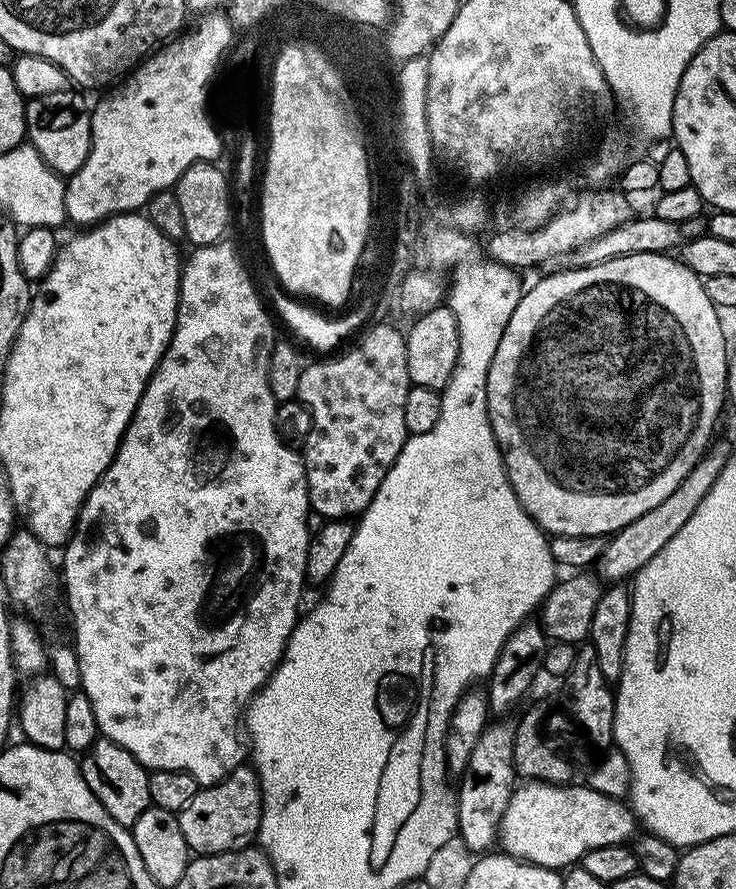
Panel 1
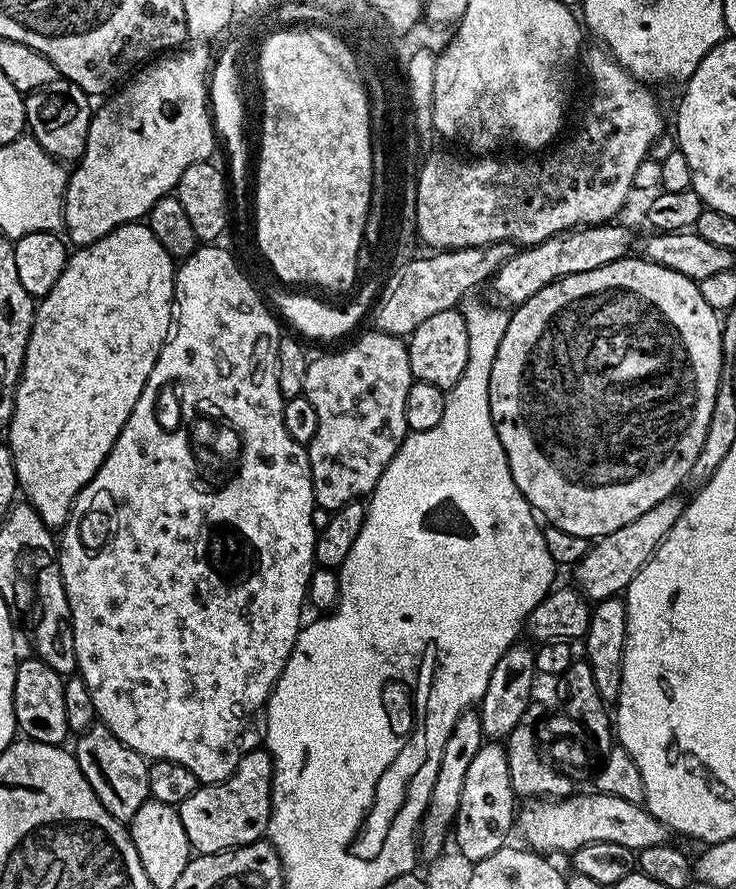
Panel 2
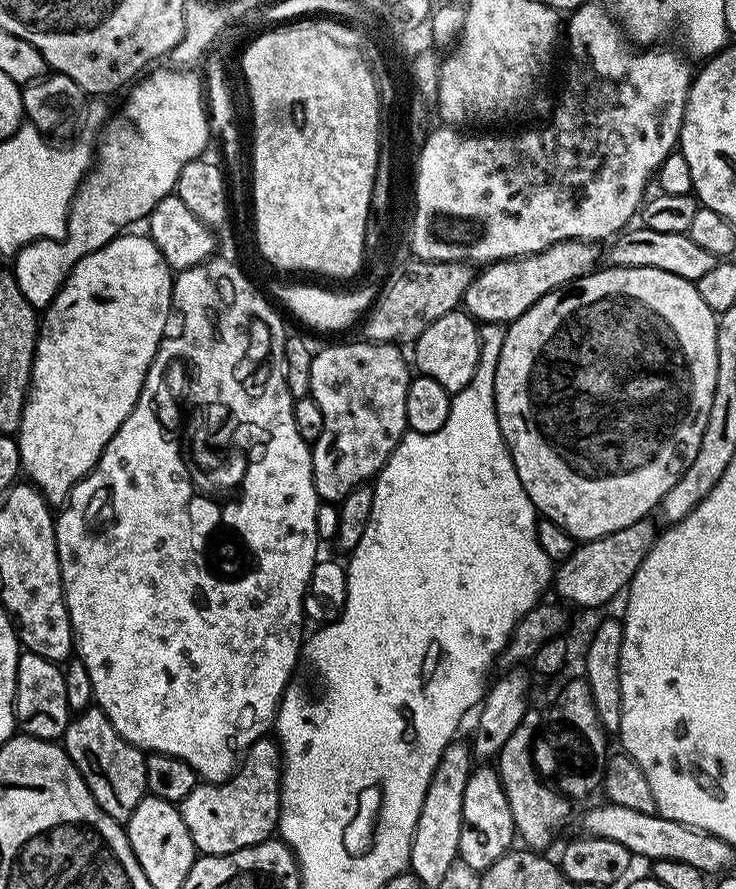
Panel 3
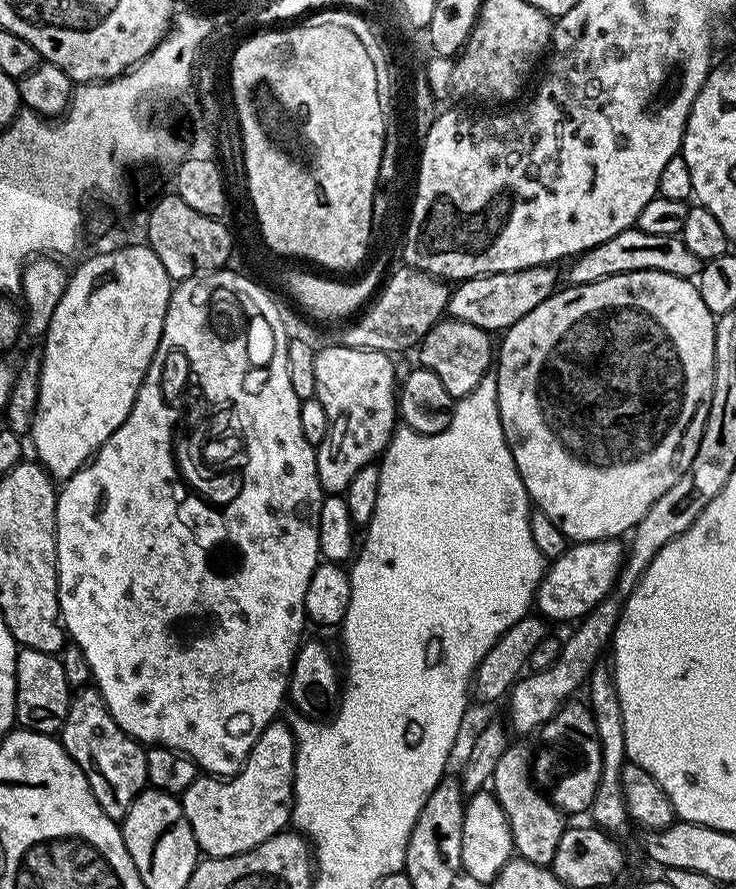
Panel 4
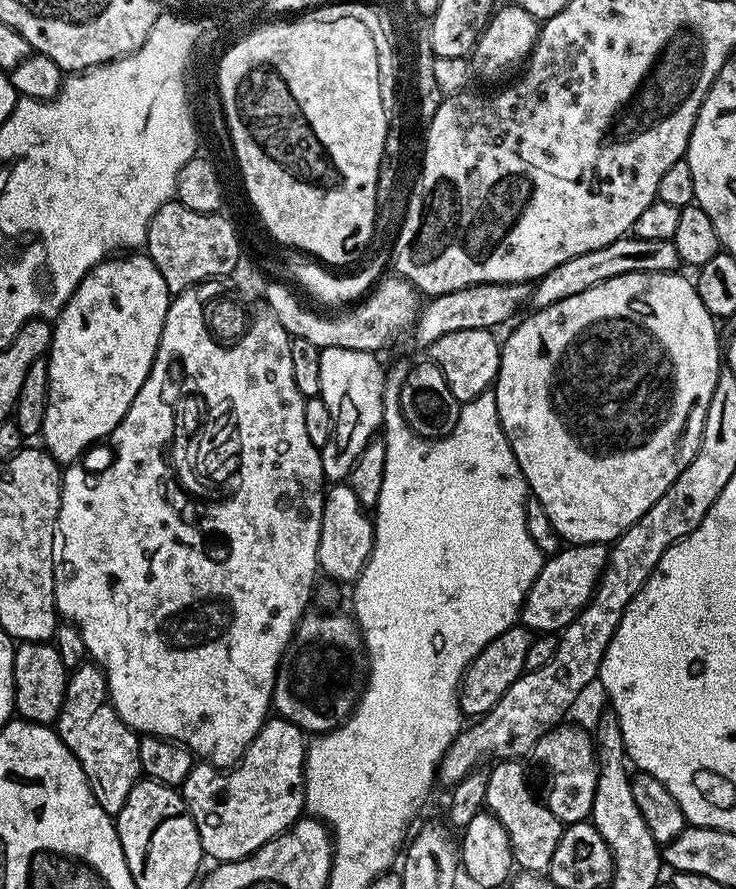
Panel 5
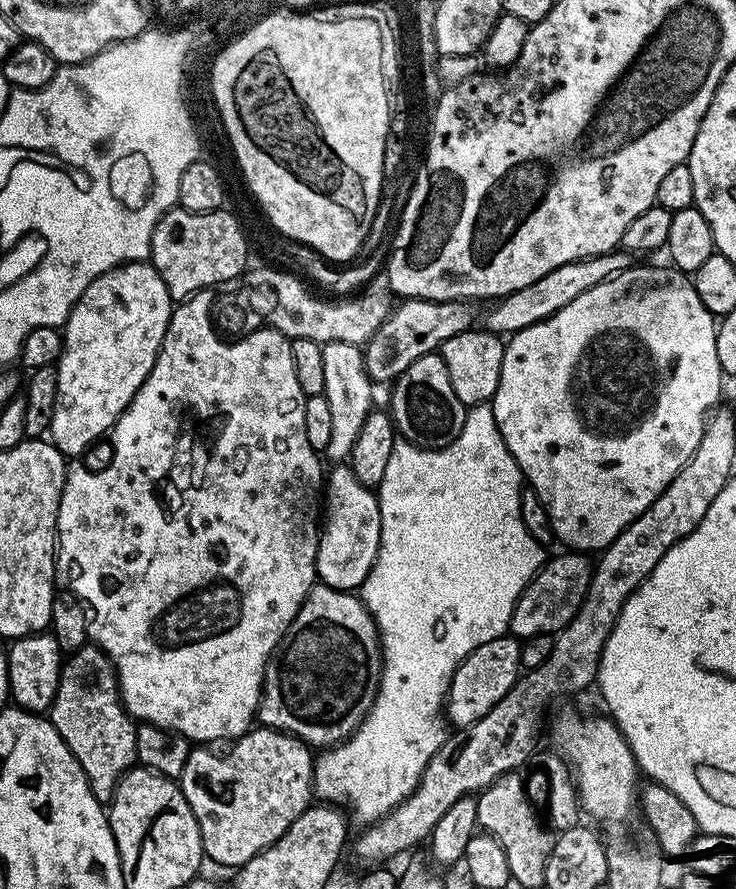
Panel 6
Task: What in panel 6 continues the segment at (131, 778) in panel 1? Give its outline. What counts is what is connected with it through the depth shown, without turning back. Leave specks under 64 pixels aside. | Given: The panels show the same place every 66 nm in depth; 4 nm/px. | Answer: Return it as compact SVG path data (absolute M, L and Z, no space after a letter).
M91 642L85 644L83 648L71 653L61 663L58 686L50 709L50 719L58 730L62 742L66 742L70 754L74 754L78 766L82 766L82 770L90 782L90 790L94 794L94 798L98 798L102 802L111 801L118 782L137 763L137 725L128 715L128 711L124 709L124 702L120 699L120 680L116 677L116 667L113 666L112 659L95 644Z

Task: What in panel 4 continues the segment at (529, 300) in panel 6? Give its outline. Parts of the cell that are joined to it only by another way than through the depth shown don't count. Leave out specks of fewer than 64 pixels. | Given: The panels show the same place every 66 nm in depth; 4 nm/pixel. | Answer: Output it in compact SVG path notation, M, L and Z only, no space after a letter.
M633 226L622 230L622 234L614 234L614 238L580 253L568 266L567 283L574 285L598 282L602 278L627 272L665 272L695 278L700 275L702 262L686 247L686 242L682 242L679 236L646 234L642 229Z

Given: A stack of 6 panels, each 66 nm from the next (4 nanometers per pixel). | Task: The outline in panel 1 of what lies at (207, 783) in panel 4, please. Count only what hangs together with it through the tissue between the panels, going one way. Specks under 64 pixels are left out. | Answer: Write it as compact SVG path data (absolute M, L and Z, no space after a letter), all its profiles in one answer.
M241 766L217 784L201 787L194 802L179 812L182 834L189 849L202 856L213 856L247 848L260 835L262 794L255 768Z

